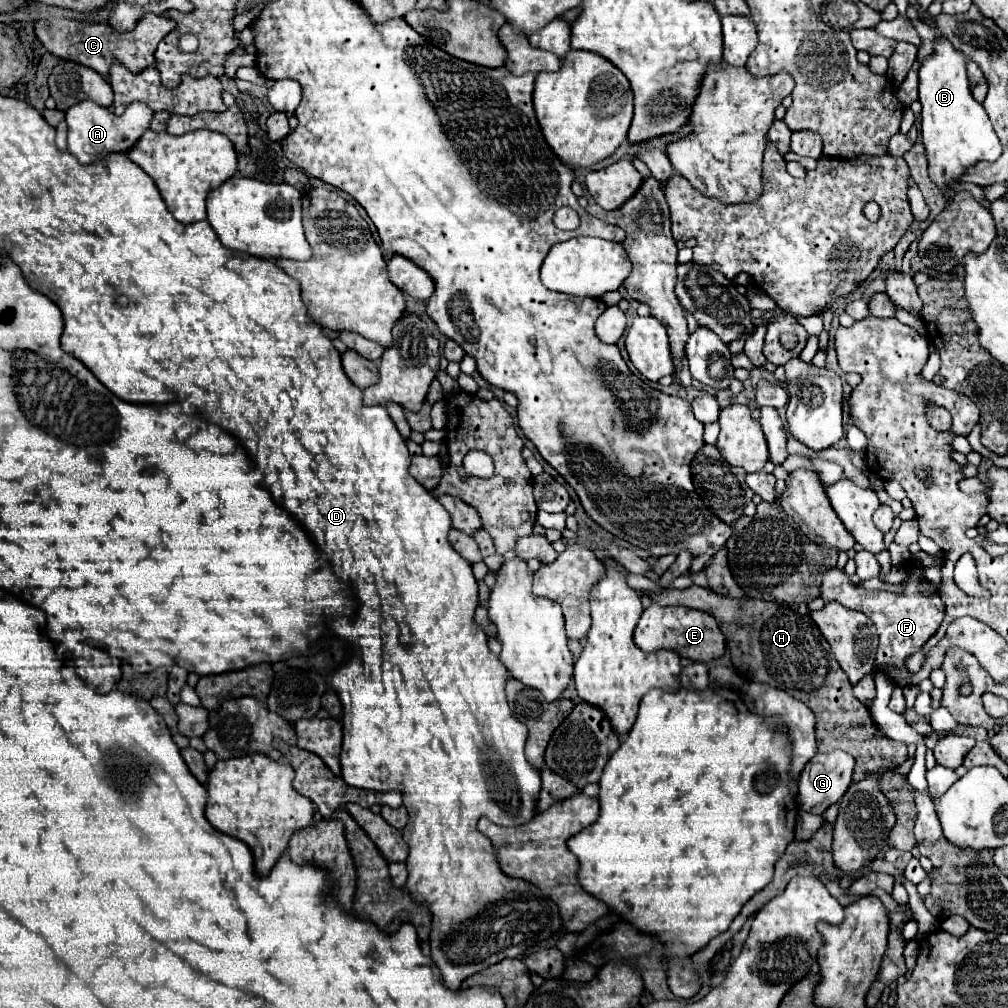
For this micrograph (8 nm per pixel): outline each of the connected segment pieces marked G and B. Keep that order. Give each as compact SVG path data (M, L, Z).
M834 750L830 754L816 754L806 768L800 774L798 780L798 804L804 812L812 814L824 814L824 810L832 804L836 804L848 790L852 782L852 768L854 768L854 758L842 750Z
M946 38L934 42L936 52L922 62L920 68L920 102L922 102L922 138L928 156L928 174L930 180L942 190L944 198L954 182L958 182L976 162L988 160L994 162L1004 152L996 132L992 130L990 118L980 102L974 100L968 76L966 62Z

